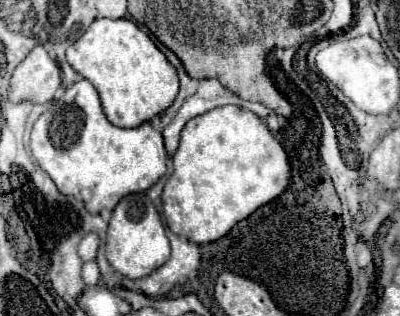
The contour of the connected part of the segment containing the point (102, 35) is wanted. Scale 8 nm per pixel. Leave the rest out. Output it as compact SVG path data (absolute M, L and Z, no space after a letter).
M94 19L86 33L66 51L66 59L74 71L86 77L96 91L104 107L104 115L116 127L138 127L144 121L150 121L154 115L164 113L178 93L178 75L160 49L150 41L150 37L130 19Z

